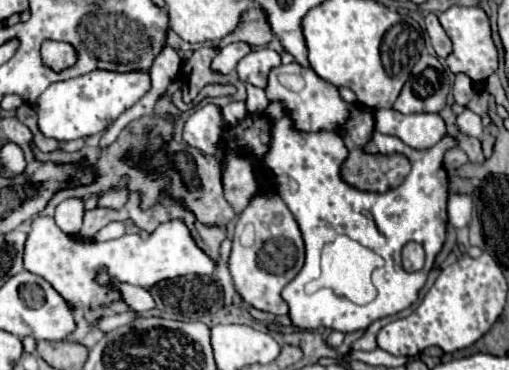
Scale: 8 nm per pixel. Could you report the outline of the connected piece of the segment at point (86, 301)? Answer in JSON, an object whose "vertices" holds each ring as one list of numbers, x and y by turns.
{"vertices":[[38,215,32,219,30,233,24,247,24,269,30,273,36,273,44,277,74,309,78,307,90,307,96,303,110,303,114,299,120,299,120,295,108,287,100,287,94,277,96,269,106,267,112,279,140,285,144,289,152,287,154,283,162,279,174,279,182,275,212,275,214,273,214,261,198,249,194,239,190,237,190,231,182,219,166,221,156,227,154,233,150,233,148,239,142,239,140,235,122,235,114,241,80,241,74,239,58,229,52,217]]}

